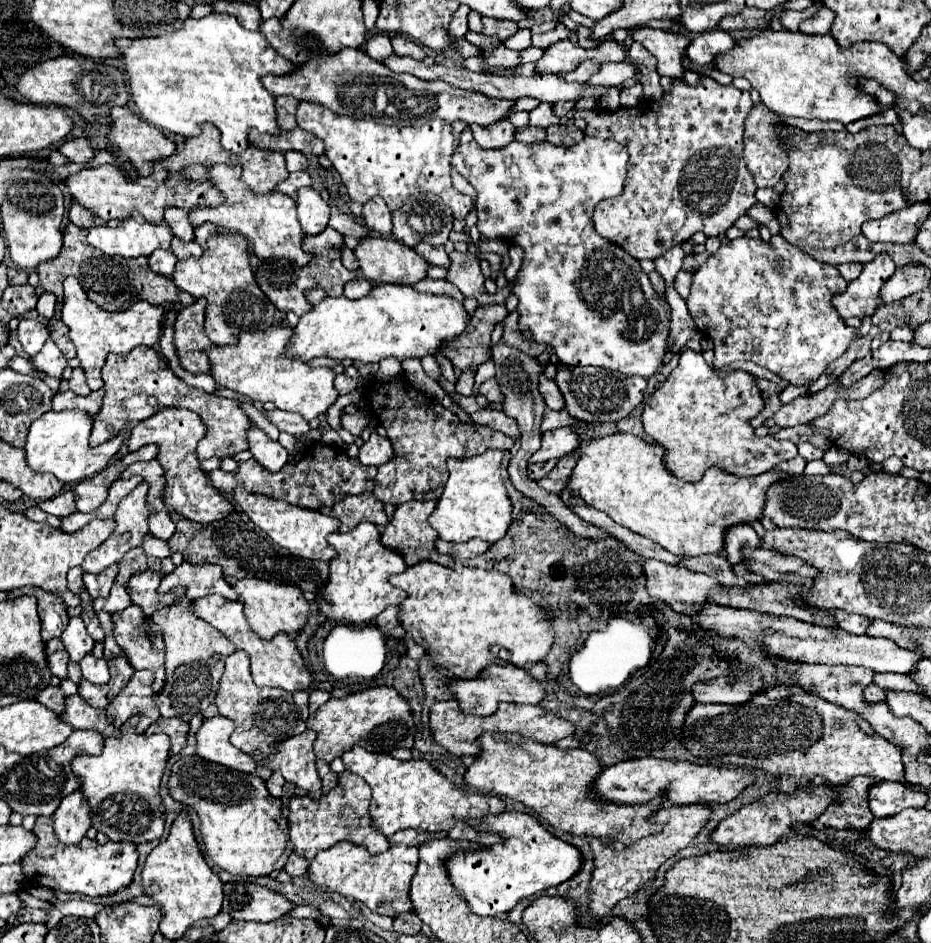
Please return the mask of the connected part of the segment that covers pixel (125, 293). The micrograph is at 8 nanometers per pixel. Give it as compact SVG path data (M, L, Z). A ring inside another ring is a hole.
M72 222L66 224L62 252L54 260L40 264L36 272L40 276L40 284L44 286L44 290L54 292L57 298L56 304L62 301L62 282L68 276L74 276L82 284L88 298L94 300L104 310L116 310L116 312L126 310L130 304L138 300L146 300L150 304L164 304L164 302L178 304L178 306L194 304L194 296L178 290L170 278L150 272L148 258L120 258L120 256L106 256L102 252L96 252L86 242L86 230L74 226Z

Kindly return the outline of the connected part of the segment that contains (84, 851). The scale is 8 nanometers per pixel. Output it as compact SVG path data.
M38 816L34 834L38 836L38 846L22 858L24 876L28 882L38 882L50 890L84 894L84 896L110 896L132 884L134 870L138 866L138 850L130 842L108 842L98 844L96 840L84 838L76 846L66 846L54 836L52 818Z

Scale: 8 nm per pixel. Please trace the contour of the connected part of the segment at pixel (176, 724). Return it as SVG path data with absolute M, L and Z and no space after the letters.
M160 718L158 722L154 722L146 734L158 734L164 732L170 736L172 742L172 754L178 754L184 746L186 746L186 736L188 736L188 722L180 720L180 718Z

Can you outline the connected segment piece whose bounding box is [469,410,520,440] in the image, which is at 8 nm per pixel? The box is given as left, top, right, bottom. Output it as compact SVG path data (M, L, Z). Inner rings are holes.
M478 410L469 415L474 424L482 424L482 426L490 426L492 430L504 432L506 436L518 440L520 432L518 432L518 424L514 424L514 420L510 420L510 416L506 416L504 412L498 410Z

